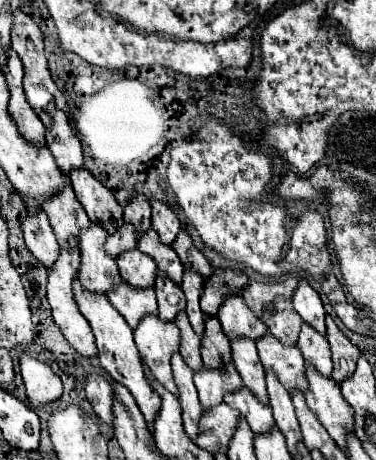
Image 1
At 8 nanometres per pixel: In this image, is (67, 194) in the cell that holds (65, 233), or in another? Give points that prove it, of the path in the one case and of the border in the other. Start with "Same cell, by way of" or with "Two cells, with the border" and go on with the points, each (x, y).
Same cell, by way of (66, 214)

